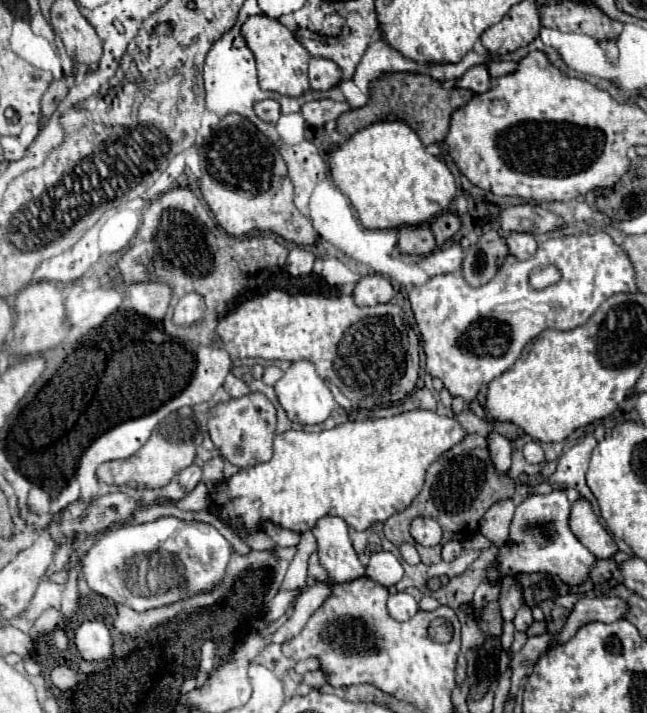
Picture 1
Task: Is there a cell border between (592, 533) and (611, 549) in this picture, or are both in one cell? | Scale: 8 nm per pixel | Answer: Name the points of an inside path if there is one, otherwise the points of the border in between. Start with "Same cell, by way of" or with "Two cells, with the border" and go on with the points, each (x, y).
Same cell, by way of (599, 546)

